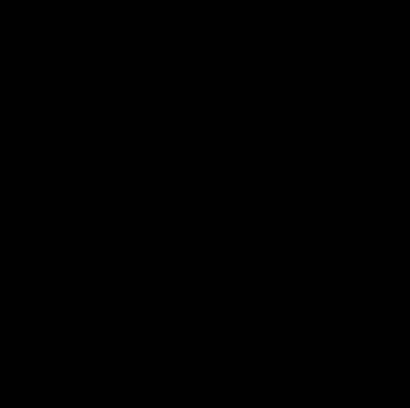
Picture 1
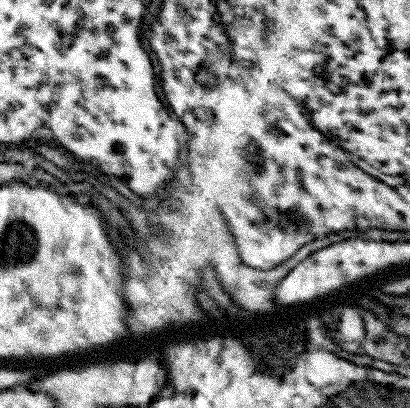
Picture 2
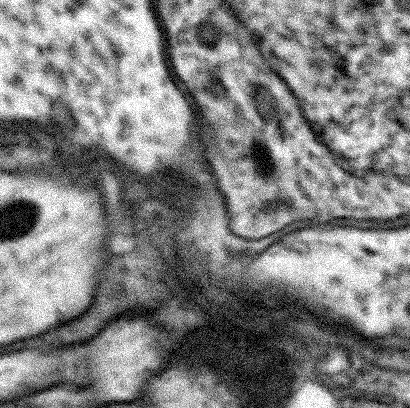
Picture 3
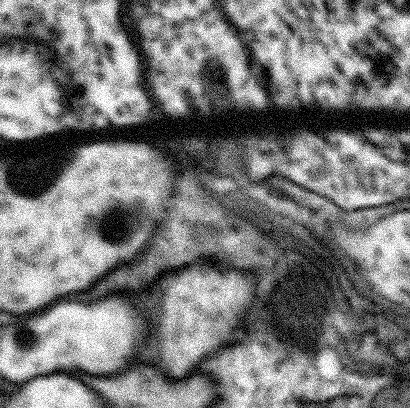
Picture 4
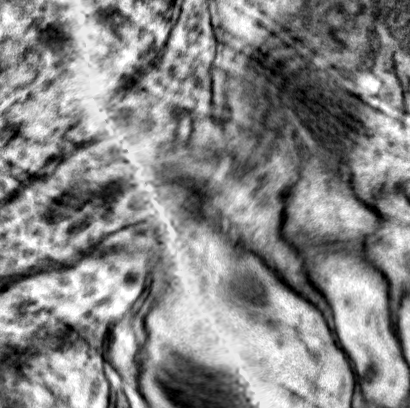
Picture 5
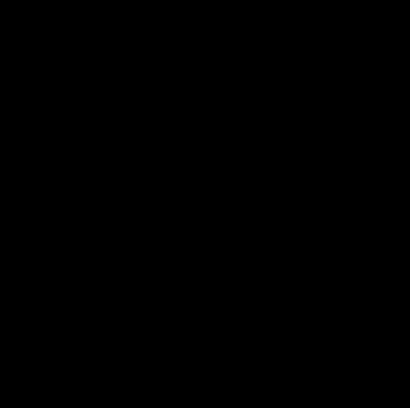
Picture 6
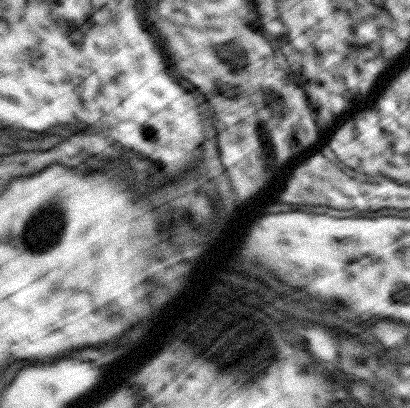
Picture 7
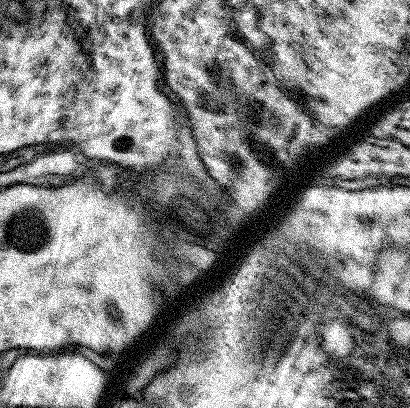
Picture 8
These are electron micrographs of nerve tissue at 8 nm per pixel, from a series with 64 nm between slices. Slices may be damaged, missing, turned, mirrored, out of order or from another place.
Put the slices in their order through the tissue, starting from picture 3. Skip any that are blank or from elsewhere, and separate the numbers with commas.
3, 2, 7, 8, 5, 4

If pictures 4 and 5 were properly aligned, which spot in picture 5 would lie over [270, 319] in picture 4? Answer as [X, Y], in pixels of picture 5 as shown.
[332, 137]

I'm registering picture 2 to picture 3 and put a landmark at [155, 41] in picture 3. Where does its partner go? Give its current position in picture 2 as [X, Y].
[149, 75]

